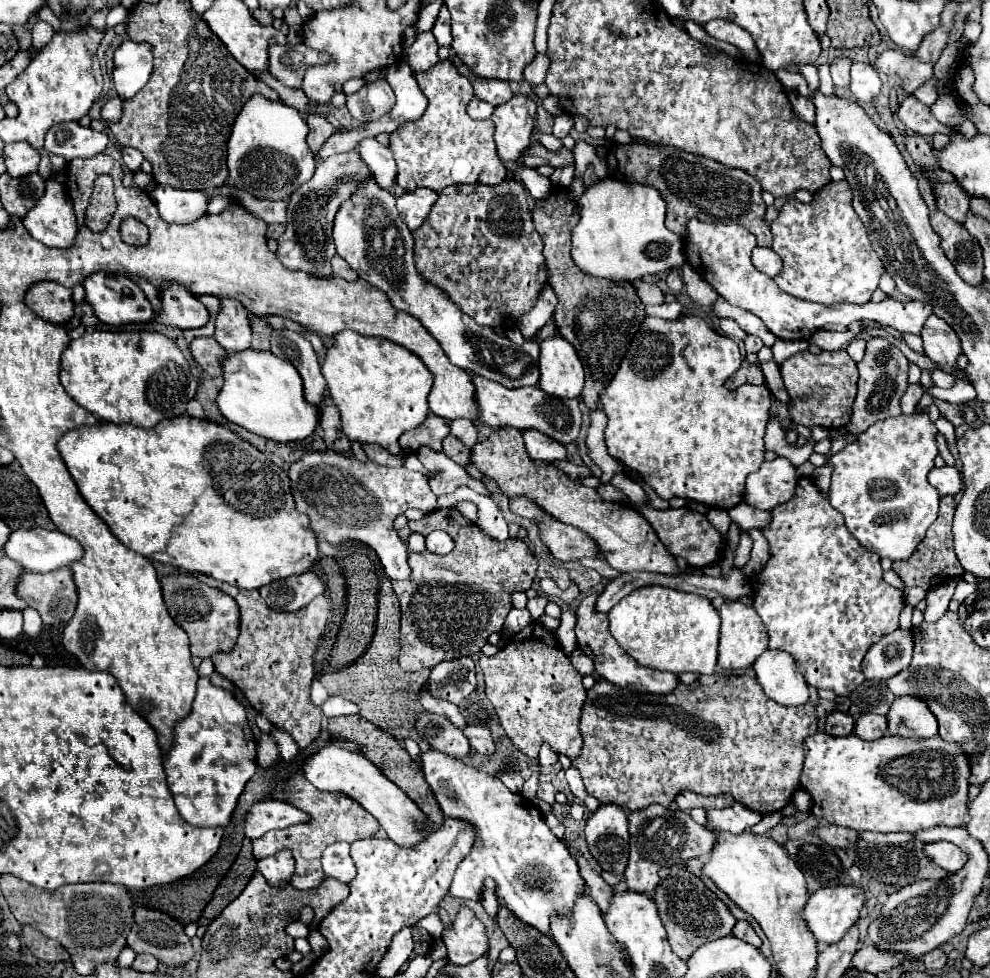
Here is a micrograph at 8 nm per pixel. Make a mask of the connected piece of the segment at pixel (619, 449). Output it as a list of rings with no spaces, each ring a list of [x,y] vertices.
[[[684,315],[678,321],[644,319],[616,375],[600,393],[600,403],[608,417],[608,453],[624,463],[624,467],[638,471],[662,499],[682,497],[714,509],[732,509],[744,499],[746,477],[764,461],[764,431],[772,401],[764,385],[742,385],[728,391],[724,381],[738,367],[738,343],[712,331],[704,319],[696,315]]]

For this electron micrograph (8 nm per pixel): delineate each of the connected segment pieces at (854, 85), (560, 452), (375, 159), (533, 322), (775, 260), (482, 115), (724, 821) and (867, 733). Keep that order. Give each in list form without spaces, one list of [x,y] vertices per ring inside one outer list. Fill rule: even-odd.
[[[854,63],[850,71],[850,91],[858,103],[872,101],[880,91],[880,75],[870,63]]]
[[[528,429],[522,435],[524,435],[526,451],[534,461],[536,459],[542,459],[542,461],[562,461],[562,459],[566,459],[566,447],[562,443],[546,437],[544,433]]]
[[[364,139],[358,145],[358,153],[372,169],[376,183],[384,189],[392,189],[394,177],[396,177],[396,165],[394,165],[394,157],[390,149],[380,145],[376,139]]]
[[[546,285],[546,291],[542,291],[538,305],[534,305],[534,309],[530,313],[526,313],[526,317],[522,317],[522,321],[518,321],[522,335],[526,339],[534,339],[538,335],[538,331],[552,319],[554,309],[556,309],[556,295],[554,295],[552,287]]]
[[[756,247],[754,253],[752,253],[752,263],[764,271],[768,277],[774,277],[780,269],[782,269],[782,259],[772,251],[772,249],[766,249],[766,247]]]
[[[472,99],[470,103],[468,103],[468,115],[472,117],[472,119],[488,119],[490,115],[494,113],[494,107],[490,105],[490,103],[484,103],[482,99]]]
[[[734,803],[726,809],[714,809],[708,811],[708,827],[714,831],[730,831],[730,833],[740,833],[746,831],[748,827],[760,823],[762,815],[748,809],[742,803]]]
[[[866,713],[860,715],[856,719],[856,727],[854,733],[864,739],[864,741],[874,741],[880,739],[888,733],[888,725],[886,725],[886,717],[884,715],[874,715],[874,713]]]

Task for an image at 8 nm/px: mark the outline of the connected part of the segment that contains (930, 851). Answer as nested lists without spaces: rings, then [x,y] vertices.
[[[936,841],[924,845],[924,855],[930,857],[938,867],[946,869],[948,873],[954,873],[964,867],[966,853],[960,847],[954,847],[950,841]]]

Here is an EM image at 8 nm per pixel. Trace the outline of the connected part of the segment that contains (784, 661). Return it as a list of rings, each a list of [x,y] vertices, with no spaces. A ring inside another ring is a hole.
[[[766,649],[752,665],[756,681],[764,693],[780,705],[804,705],[808,701],[808,685],[796,667],[796,661],[782,651]]]

